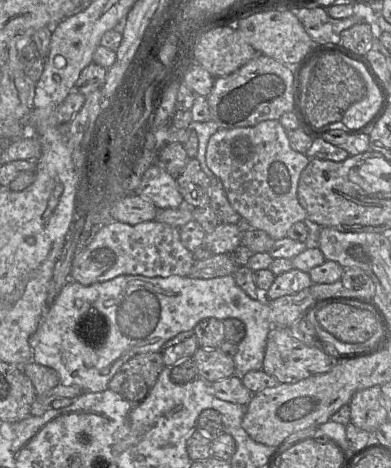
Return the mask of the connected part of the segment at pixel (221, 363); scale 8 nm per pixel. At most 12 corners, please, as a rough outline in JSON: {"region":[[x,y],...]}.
{"region":[[198,347],[192,359],[208,383],[235,373],[233,356]]}

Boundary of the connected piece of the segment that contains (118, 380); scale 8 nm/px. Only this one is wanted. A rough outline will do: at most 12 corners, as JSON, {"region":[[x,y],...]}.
{"region":[[160,352],[135,355],[108,388],[138,404],[164,367]]}

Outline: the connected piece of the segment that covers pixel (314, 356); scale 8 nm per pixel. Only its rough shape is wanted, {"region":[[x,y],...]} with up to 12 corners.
{"region":[[272,326],[262,370],[279,383],[329,371],[337,361],[289,328]]}

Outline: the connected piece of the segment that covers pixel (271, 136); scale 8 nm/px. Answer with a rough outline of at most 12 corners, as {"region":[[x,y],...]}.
{"region":[[280,120],[219,128],[206,164],[275,241],[307,218],[309,160]]}

